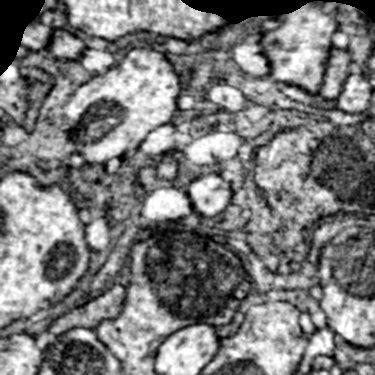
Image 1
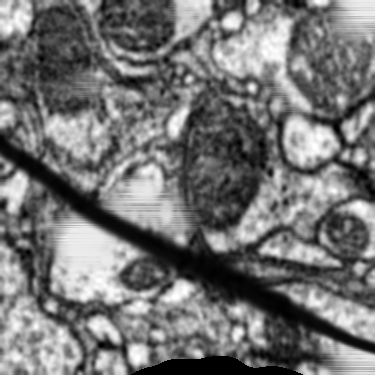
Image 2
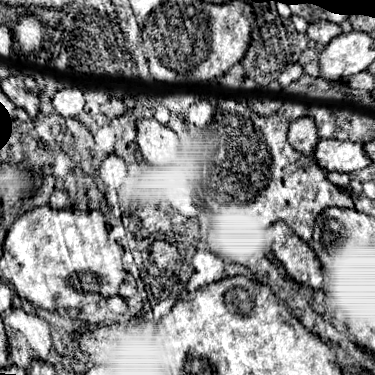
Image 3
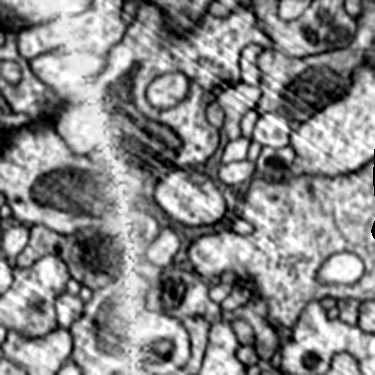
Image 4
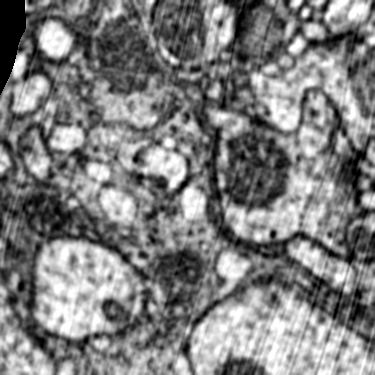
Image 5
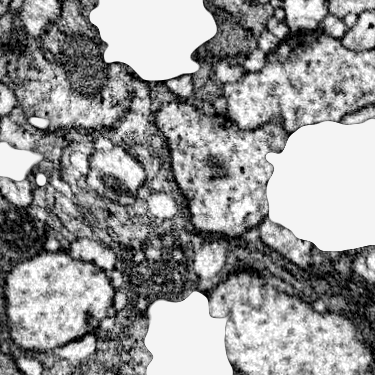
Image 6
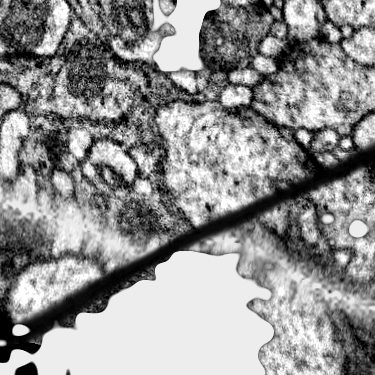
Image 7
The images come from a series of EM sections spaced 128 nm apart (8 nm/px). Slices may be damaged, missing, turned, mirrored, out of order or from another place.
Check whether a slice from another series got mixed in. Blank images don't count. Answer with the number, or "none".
4

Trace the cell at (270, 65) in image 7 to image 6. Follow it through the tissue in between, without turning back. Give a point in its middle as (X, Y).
(256, 62)

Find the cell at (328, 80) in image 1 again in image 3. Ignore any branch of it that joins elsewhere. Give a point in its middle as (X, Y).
(21, 91)

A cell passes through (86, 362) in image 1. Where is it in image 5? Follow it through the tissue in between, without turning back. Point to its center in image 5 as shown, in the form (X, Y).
(372, 237)

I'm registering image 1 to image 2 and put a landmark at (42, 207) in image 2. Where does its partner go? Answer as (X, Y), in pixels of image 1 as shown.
(212, 62)

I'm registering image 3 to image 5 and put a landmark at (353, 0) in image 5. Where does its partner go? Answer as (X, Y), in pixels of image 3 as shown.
(352, 49)

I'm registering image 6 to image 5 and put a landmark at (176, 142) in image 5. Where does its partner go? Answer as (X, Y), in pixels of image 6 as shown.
(137, 146)

